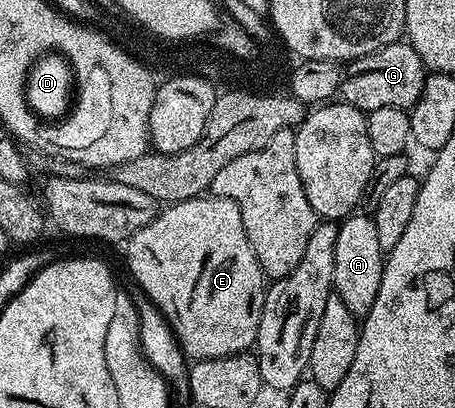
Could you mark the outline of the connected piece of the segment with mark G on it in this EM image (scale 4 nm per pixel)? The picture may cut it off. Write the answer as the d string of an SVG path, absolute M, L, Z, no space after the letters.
M398 40L379 48L362 58L352 59L344 67L341 76L340 101L363 111L375 108L411 108L423 92L427 77L425 66L419 60L419 52L408 41Z

